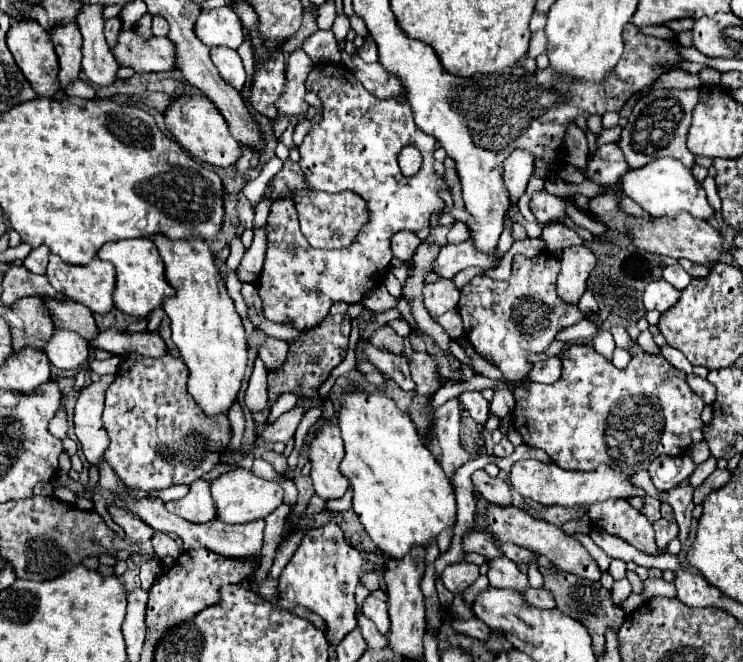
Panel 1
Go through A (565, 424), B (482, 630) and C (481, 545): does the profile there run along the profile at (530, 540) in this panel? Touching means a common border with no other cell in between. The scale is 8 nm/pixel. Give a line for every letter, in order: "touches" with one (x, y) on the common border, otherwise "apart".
A: apart
B: apart
C: touches (493, 534)

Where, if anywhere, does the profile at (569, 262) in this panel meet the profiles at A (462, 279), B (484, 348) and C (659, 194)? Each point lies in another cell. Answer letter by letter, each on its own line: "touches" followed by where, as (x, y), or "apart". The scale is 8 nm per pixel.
A: apart
B: touches (557, 290)
C: apart

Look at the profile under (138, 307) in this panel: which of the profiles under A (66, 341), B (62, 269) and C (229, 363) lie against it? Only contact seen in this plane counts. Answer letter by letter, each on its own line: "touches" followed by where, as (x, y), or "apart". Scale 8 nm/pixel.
A: apart
B: touches (115, 277)
C: touches (164, 272)

